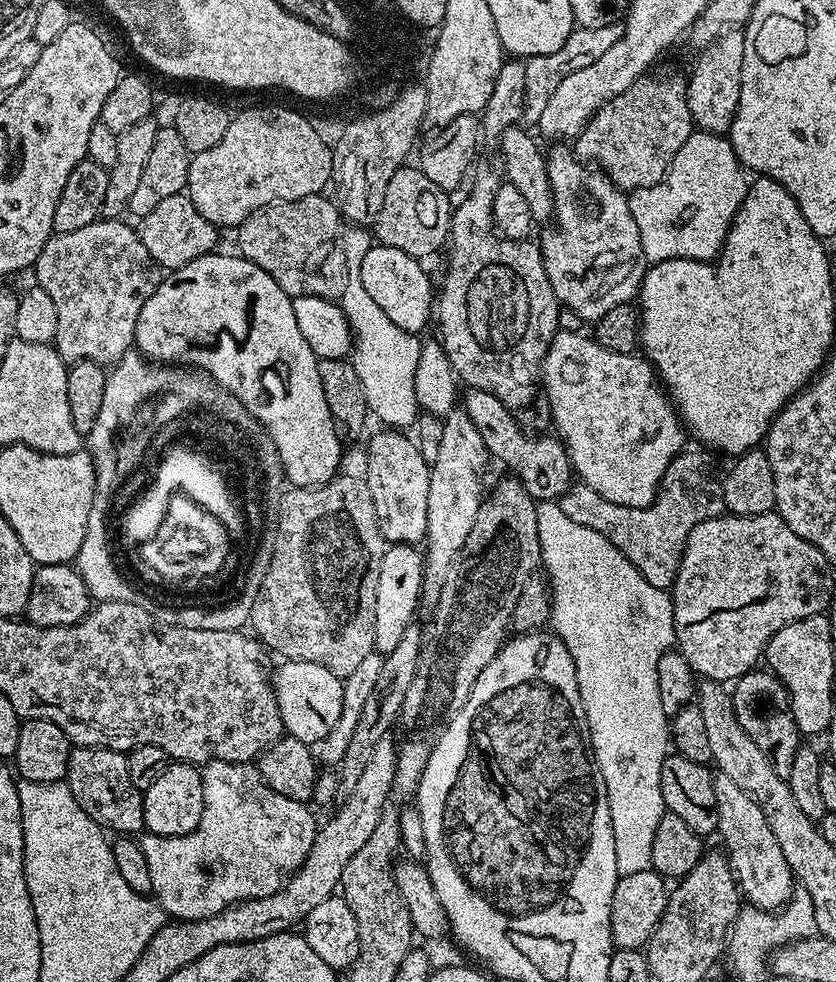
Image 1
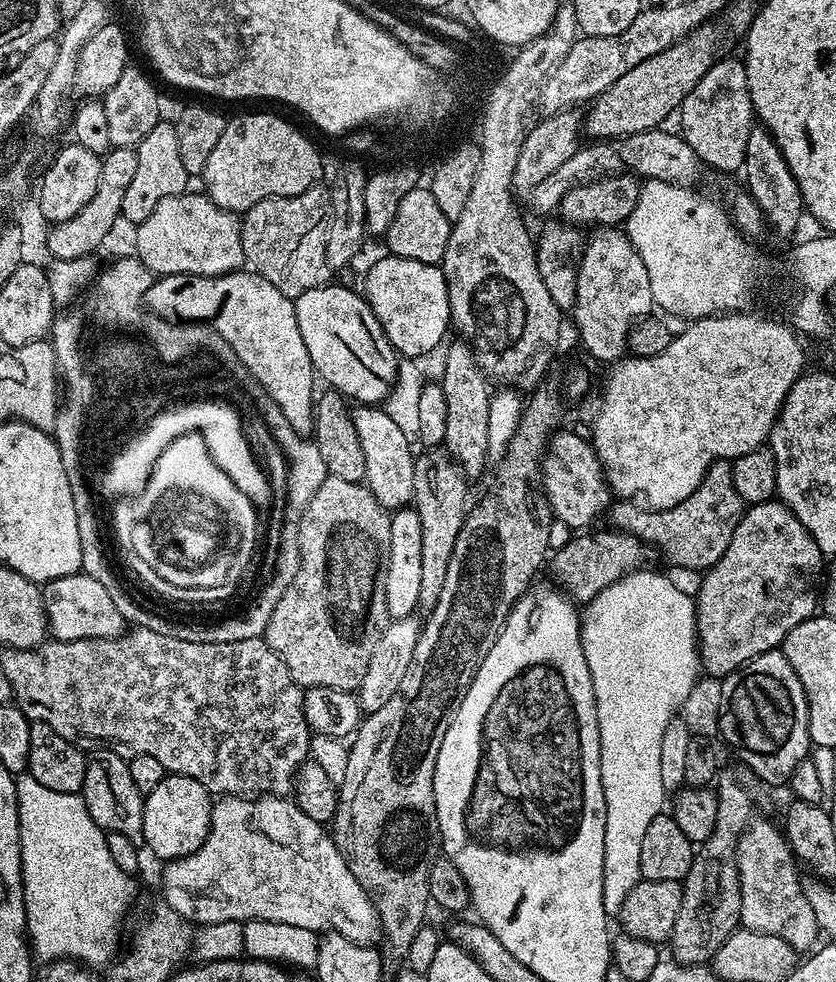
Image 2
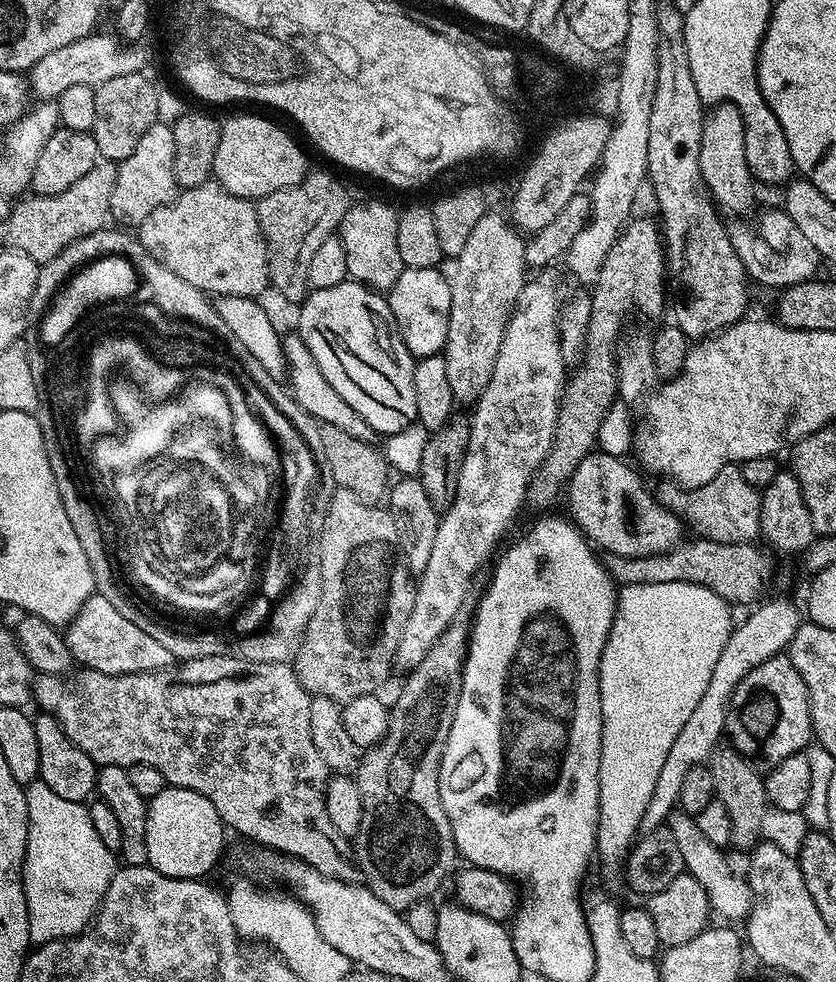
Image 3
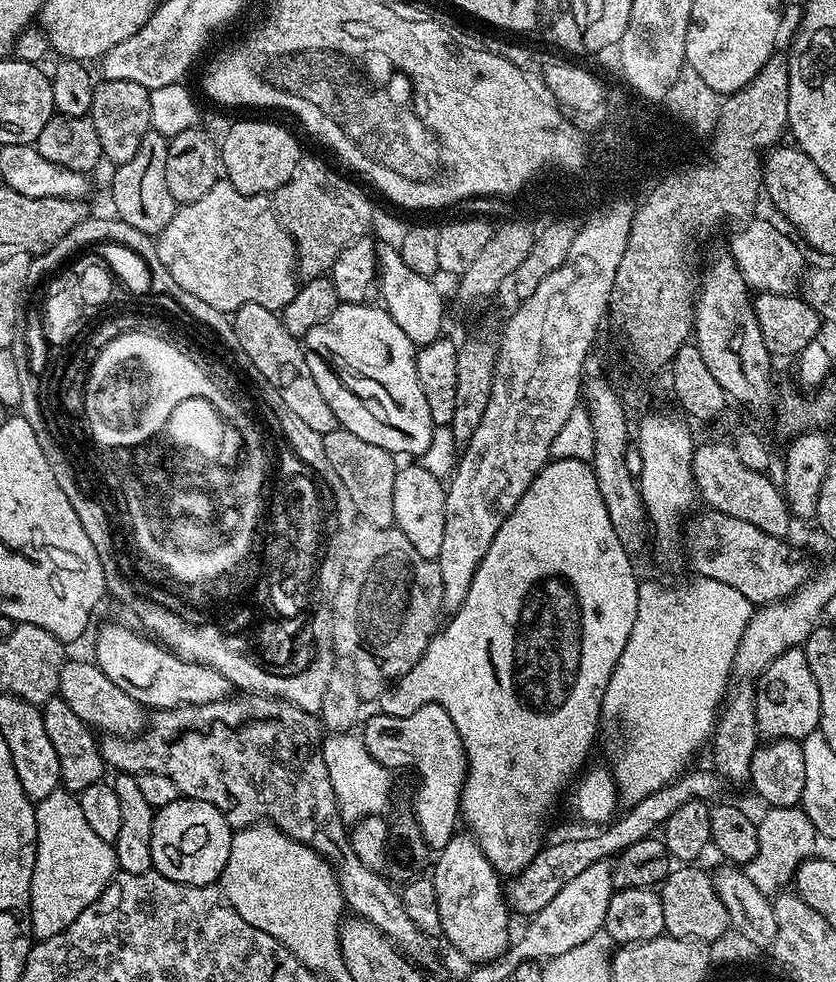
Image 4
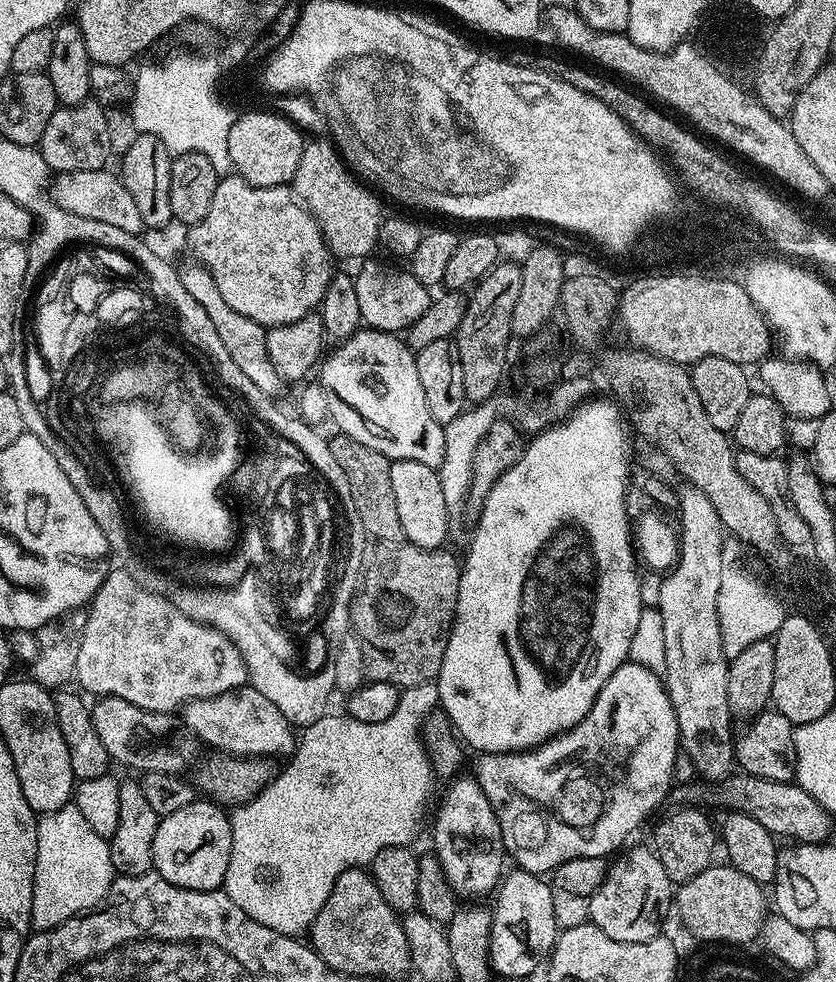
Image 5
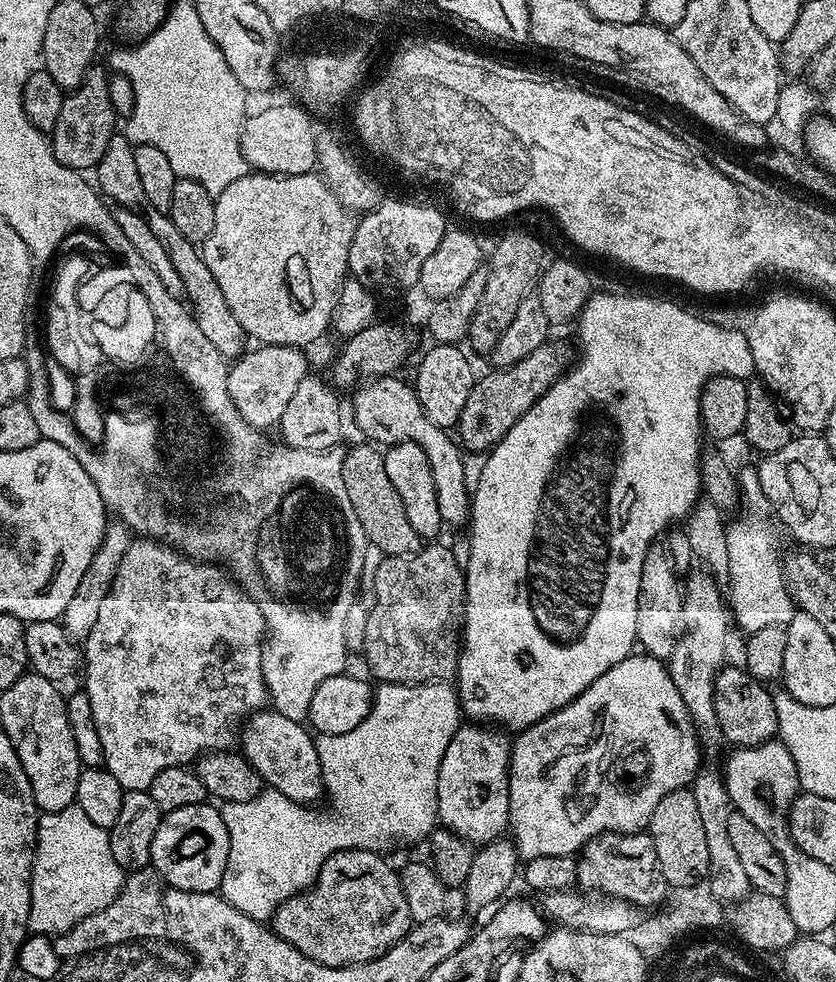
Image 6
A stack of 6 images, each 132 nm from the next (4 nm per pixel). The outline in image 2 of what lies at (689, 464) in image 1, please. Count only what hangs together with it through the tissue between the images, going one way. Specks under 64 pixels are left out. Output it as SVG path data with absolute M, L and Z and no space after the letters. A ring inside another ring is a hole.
M715 460L708 467L704 481L678 506L667 508L661 512L653 512L633 501L617 499L611 505L611 527L617 532L634 535L649 546L654 546L672 564L680 568L712 567L722 554L726 554L726 546L730 546L730 538L734 538L734 530L738 530L738 522L746 511L744 499L734 490L734 474L729 461Z

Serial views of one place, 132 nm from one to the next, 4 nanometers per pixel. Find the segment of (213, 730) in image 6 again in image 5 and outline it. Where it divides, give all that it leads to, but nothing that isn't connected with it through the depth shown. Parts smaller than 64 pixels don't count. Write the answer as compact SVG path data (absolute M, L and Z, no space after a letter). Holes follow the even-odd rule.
M123 566L109 571L92 597L87 614L74 680L85 693L93 692L93 697L117 696L142 710L175 713L191 700L214 698L248 684L248 667L229 636L188 618L165 595L146 591Z

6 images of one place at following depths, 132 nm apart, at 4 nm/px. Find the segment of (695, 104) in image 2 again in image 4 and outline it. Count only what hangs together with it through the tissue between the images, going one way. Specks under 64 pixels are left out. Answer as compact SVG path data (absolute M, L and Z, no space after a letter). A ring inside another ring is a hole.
M751 220L747 221L749 224L745 228L740 228L733 234L730 248L730 254L742 270L749 289L757 293L792 292L805 271L804 256L800 253L801 245L795 239L792 241L782 229L775 228L770 221Z

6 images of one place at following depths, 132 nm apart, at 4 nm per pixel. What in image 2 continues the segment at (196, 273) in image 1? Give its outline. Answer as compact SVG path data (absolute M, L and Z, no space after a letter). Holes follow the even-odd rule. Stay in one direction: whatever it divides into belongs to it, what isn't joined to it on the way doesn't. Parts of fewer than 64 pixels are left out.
M251 270L227 272L221 276L161 276L153 279L152 285L148 287L144 304L149 312L163 316L165 320L211 324L218 334L222 334L222 338L226 338L226 342L230 342L230 346L234 346L234 354L238 354L246 370L250 370L250 374L262 382L266 394L270 394L270 398L282 406L282 414L286 414L290 426L299 432L311 433L314 369L310 354L306 354L306 342L302 342L302 334L298 330L296 305L290 297L282 294L282 290L270 286L266 278Z

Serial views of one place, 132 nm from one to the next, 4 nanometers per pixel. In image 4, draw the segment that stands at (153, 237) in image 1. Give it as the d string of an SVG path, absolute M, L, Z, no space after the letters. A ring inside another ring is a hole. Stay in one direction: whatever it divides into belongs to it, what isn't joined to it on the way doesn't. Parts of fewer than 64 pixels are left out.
M221 178L214 190L210 190L210 194L202 194L198 202L179 205L174 218L166 222L154 243L158 258L162 258L162 266L166 266L170 278L174 278L174 282L178 282L186 294L202 298L202 302L214 306L214 310L219 312L234 314L250 302L258 302L258 306L273 310L283 310L294 298L298 287L296 244L272 209L271 199L264 194L242 194L227 178Z

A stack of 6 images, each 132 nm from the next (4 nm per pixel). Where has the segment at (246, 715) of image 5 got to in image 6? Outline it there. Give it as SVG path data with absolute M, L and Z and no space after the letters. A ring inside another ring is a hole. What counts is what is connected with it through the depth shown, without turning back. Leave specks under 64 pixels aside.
M275 710L253 712L239 729L238 748L271 791L281 792L286 798L309 806L315 805L319 796L321 799L324 782L320 755L313 733L301 721L286 718L286 714L278 714Z

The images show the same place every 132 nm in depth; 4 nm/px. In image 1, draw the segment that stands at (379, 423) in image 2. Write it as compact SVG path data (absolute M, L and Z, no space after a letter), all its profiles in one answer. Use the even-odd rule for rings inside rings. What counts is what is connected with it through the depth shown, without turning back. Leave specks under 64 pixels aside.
M380 430L368 440L368 461L362 478L370 486L374 498L374 514L378 514L378 530L389 545L419 545L427 537L426 506L430 499L431 467L422 458L419 443L400 430Z

